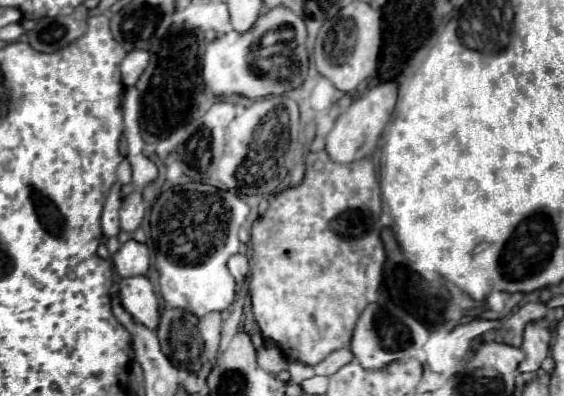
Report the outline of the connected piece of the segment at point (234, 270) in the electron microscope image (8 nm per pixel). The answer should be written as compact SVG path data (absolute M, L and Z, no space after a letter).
M241 253L233 255L227 265L229 265L231 275L233 275L237 281L243 281L243 279L247 277L247 271L249 271L249 259L247 259L247 255L241 255Z

